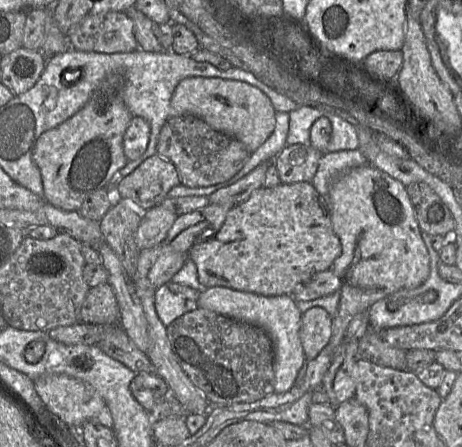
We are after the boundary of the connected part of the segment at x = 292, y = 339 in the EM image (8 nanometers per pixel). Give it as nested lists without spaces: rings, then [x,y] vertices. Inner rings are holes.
[[[217,286],[203,289],[197,304],[200,308],[264,329],[272,340],[275,353],[274,392],[285,393],[291,389],[305,362],[305,354],[299,336],[302,313],[292,295],[263,296]]]

